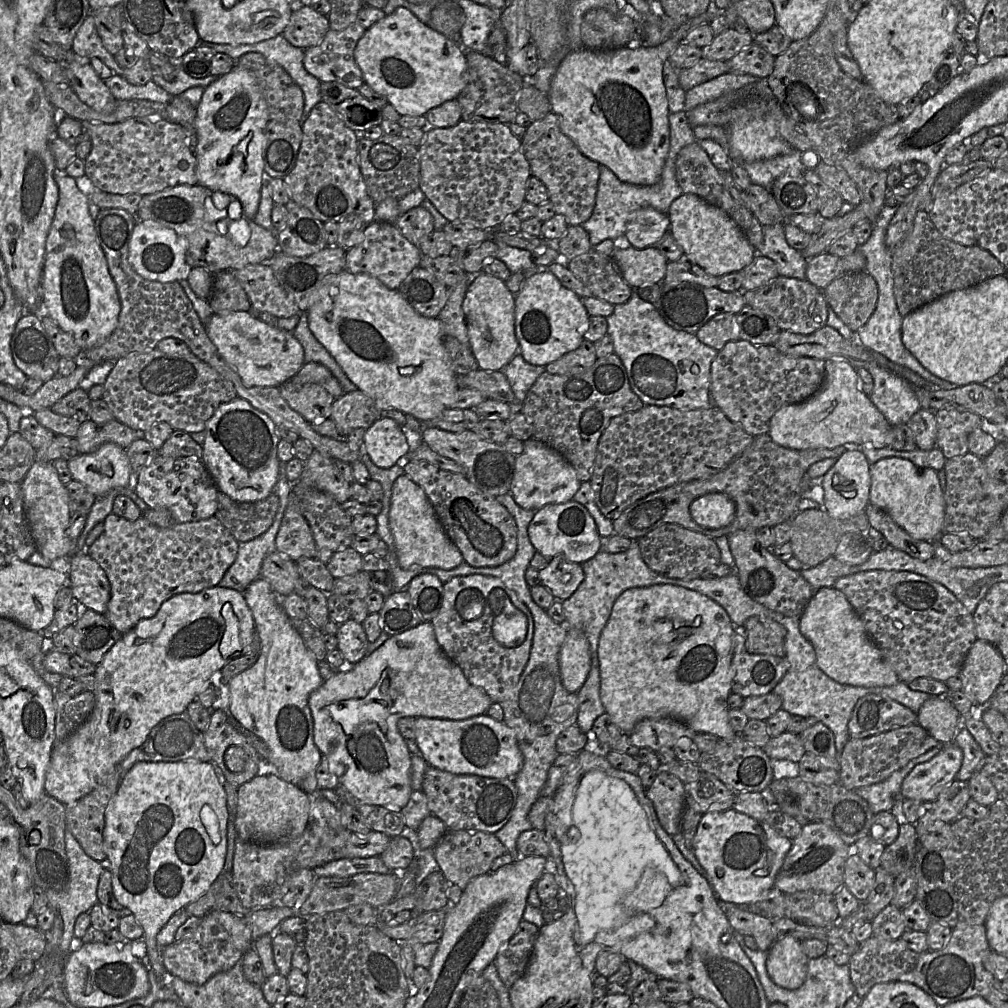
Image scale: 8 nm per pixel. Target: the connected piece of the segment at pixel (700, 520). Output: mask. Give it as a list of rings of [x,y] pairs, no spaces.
[[[723,493],[702,495],[690,504],[690,515],[700,526],[720,529],[730,524],[735,516],[736,507],[730,497]]]

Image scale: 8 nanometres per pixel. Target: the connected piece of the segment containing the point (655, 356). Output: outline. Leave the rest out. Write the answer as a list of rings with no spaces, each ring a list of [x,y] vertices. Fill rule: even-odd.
[[[633,288],[629,300],[615,305],[613,313],[606,318],[607,334],[613,339],[614,353],[620,357],[626,369],[631,389],[644,405],[668,406],[682,411],[711,407],[710,368],[718,350],[700,342],[693,333],[669,326],[654,304],[643,300],[637,294],[636,288]]]

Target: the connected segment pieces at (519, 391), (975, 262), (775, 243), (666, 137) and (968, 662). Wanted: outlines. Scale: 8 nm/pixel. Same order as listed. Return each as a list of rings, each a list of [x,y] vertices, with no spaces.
[[[516,354],[513,359],[500,371],[507,377],[516,396],[516,404],[510,405],[511,413],[521,411],[529,389],[537,378],[546,371],[544,365],[533,365],[525,361],[521,354]]]
[[[924,210],[917,212],[911,233],[891,249],[891,254],[894,296],[903,317],[949,292],[1007,273],[1003,264],[989,251],[945,238],[935,227],[929,212]]]
[[[785,223],[764,226],[763,241],[757,254],[772,259],[780,276],[806,279],[807,258],[791,247],[785,237]]]
[[[711,7],[708,12],[681,24],[669,40],[655,47],[582,48],[570,52],[556,68],[548,92],[561,131],[584,156],[608,167],[620,181],[640,186],[656,184],[670,143],[670,111],[663,65],[691,29],[709,23],[719,13]]]
[[[977,639],[970,648],[961,673],[963,692],[978,709],[985,708],[1005,675],[1005,658],[987,641]]]

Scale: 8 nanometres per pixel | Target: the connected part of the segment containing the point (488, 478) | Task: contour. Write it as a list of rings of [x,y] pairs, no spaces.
[[[424,427],[422,429],[422,441],[441,456],[452,459],[460,464],[464,468],[466,478],[484,493],[491,496],[501,496],[510,493],[516,456],[508,452],[503,444],[492,442],[475,433],[473,430],[449,432],[433,427]]]

